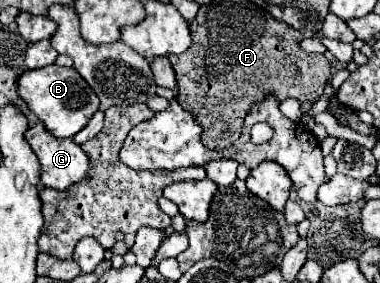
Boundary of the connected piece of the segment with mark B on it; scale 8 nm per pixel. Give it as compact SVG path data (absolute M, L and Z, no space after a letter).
M47 65L41 69L25 71L19 77L17 85L19 85L19 97L27 103L29 111L33 111L35 117L43 121L45 129L55 137L73 137L89 123L93 113L99 109L99 99L93 93L93 89L75 69L69 67Z

